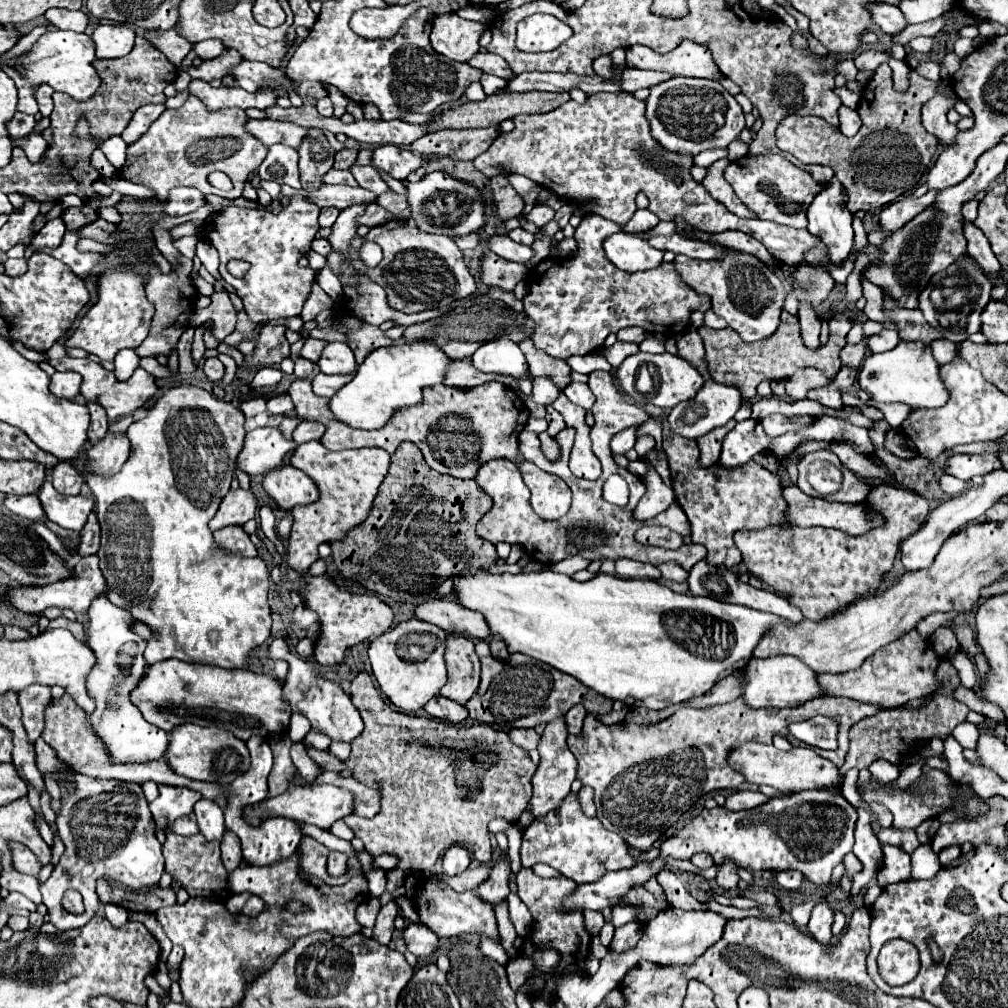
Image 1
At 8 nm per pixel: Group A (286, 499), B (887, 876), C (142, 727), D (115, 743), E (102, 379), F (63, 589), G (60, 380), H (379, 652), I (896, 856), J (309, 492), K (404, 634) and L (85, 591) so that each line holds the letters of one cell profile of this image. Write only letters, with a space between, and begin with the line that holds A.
A J
B I
C D
E
F L
G
H K

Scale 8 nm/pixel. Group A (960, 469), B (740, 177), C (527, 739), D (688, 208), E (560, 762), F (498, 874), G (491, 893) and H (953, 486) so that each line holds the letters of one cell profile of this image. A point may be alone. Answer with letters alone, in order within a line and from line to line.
A
B
C
D
E
F G
H

